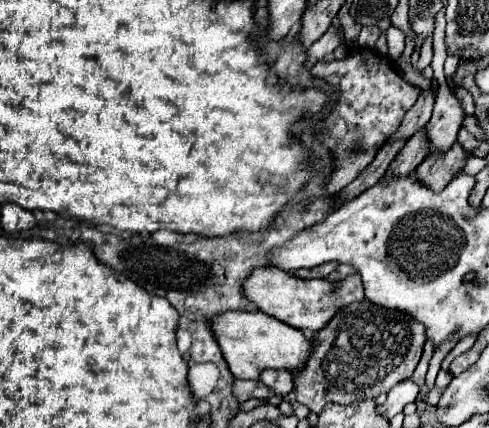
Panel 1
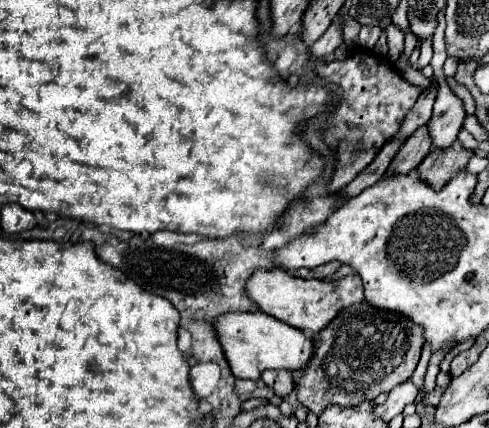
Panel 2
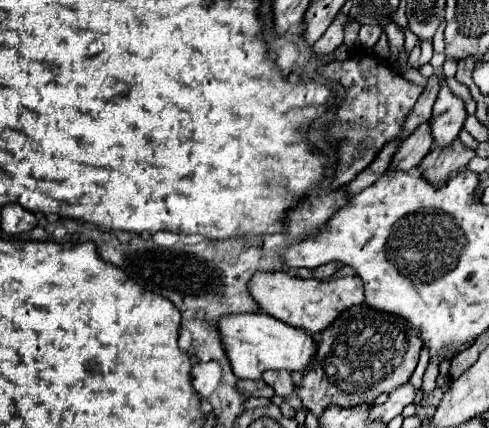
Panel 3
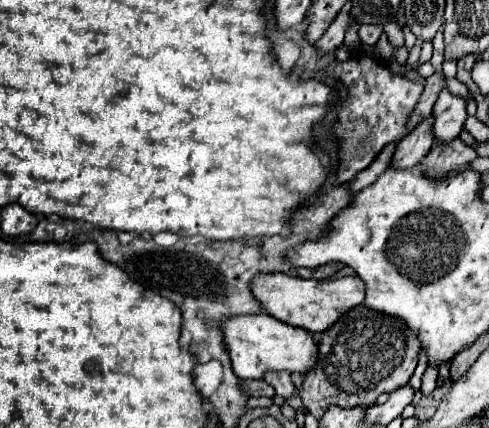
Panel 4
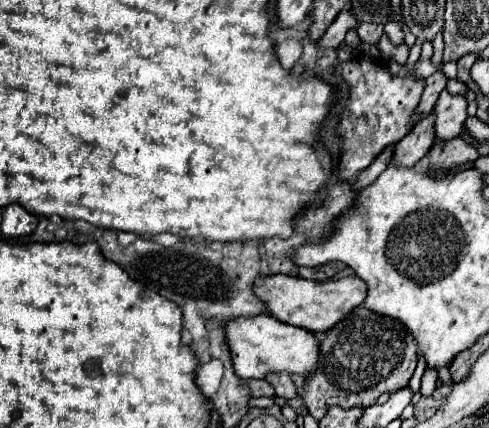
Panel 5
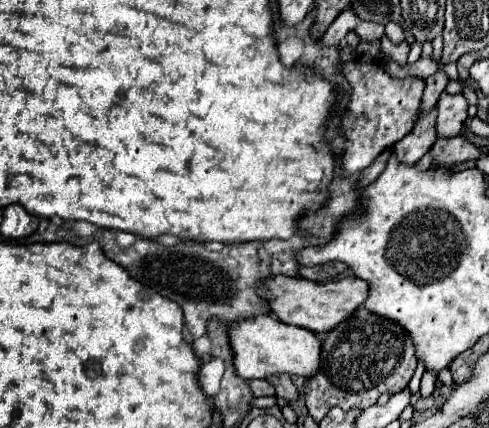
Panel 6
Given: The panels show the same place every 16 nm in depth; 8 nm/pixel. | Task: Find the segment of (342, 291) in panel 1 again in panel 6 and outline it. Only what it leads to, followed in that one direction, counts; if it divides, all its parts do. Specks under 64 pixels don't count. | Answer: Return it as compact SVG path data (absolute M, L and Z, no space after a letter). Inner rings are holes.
M276 276L272 280L266 280L264 288L258 288L258 294L270 302L272 312L276 312L276 316L284 324L294 324L316 334L326 334L332 328L336 328L336 324L348 320L348 316L352 316L352 312L356 312L364 304L368 292L370 292L368 282L360 278L342 278L318 284L304 278Z

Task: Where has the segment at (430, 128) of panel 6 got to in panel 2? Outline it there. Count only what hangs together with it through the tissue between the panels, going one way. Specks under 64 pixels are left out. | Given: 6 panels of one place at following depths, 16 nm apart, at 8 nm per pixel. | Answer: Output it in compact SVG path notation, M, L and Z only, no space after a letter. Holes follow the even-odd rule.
M424 124L408 140L404 140L390 164L390 172L410 172L416 168L430 152L430 144L432 140L428 140L428 124Z

